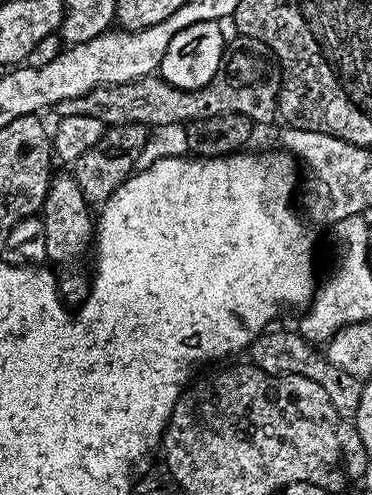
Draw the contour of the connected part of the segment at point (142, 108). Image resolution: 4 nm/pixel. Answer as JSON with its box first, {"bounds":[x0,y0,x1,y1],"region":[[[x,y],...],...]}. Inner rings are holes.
{"bounds":[55,35,281,128],"region":[[[238,35],[237,40],[230,39],[225,46],[225,53],[221,59],[219,70],[215,78],[207,86],[198,88],[196,92],[185,92],[182,88],[171,86],[162,80],[160,75],[143,76],[140,80],[128,80],[126,84],[108,84],[102,88],[91,90],[79,98],[71,98],[59,102],[55,109],[58,117],[67,115],[91,115],[106,126],[114,124],[143,124],[157,128],[168,123],[186,125],[191,120],[202,120],[208,116],[218,116],[228,112],[243,114],[254,122],[272,121],[272,116],[278,115],[277,95],[281,93],[281,70],[273,55],[263,40],[256,40],[253,36]]]}

